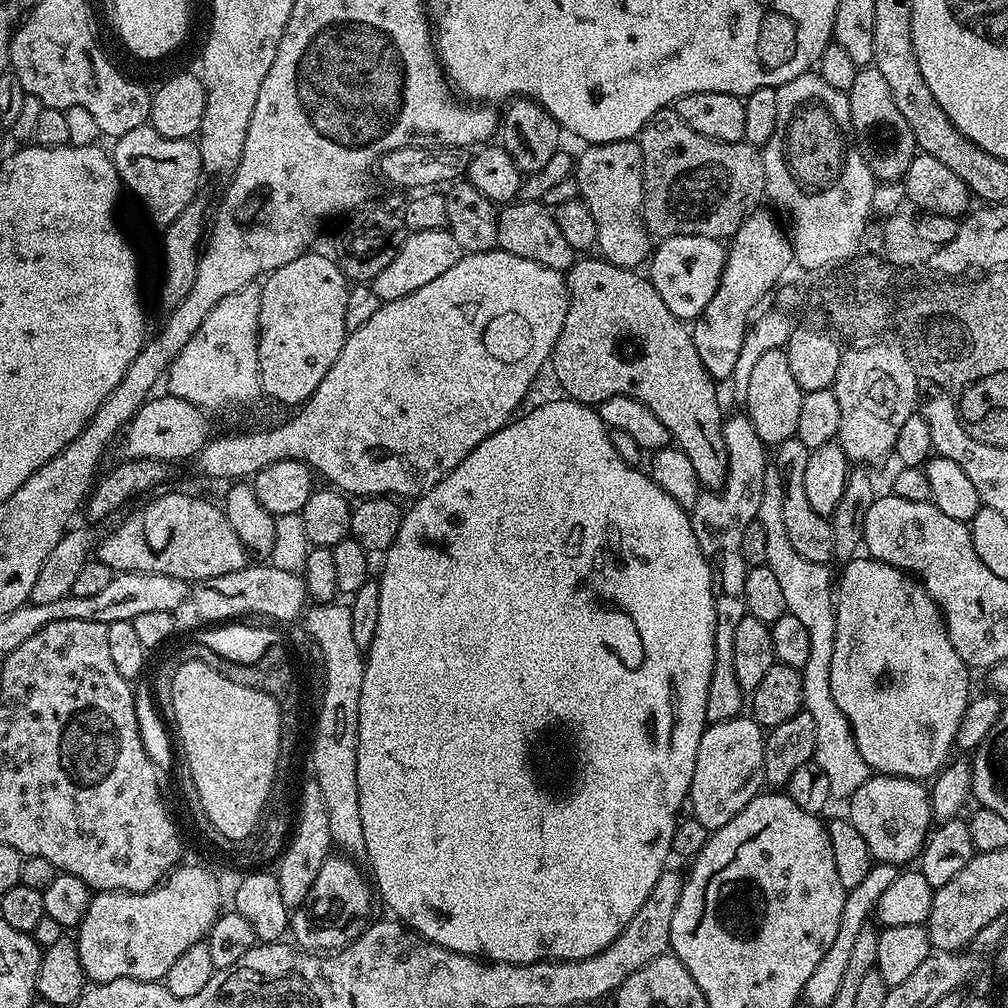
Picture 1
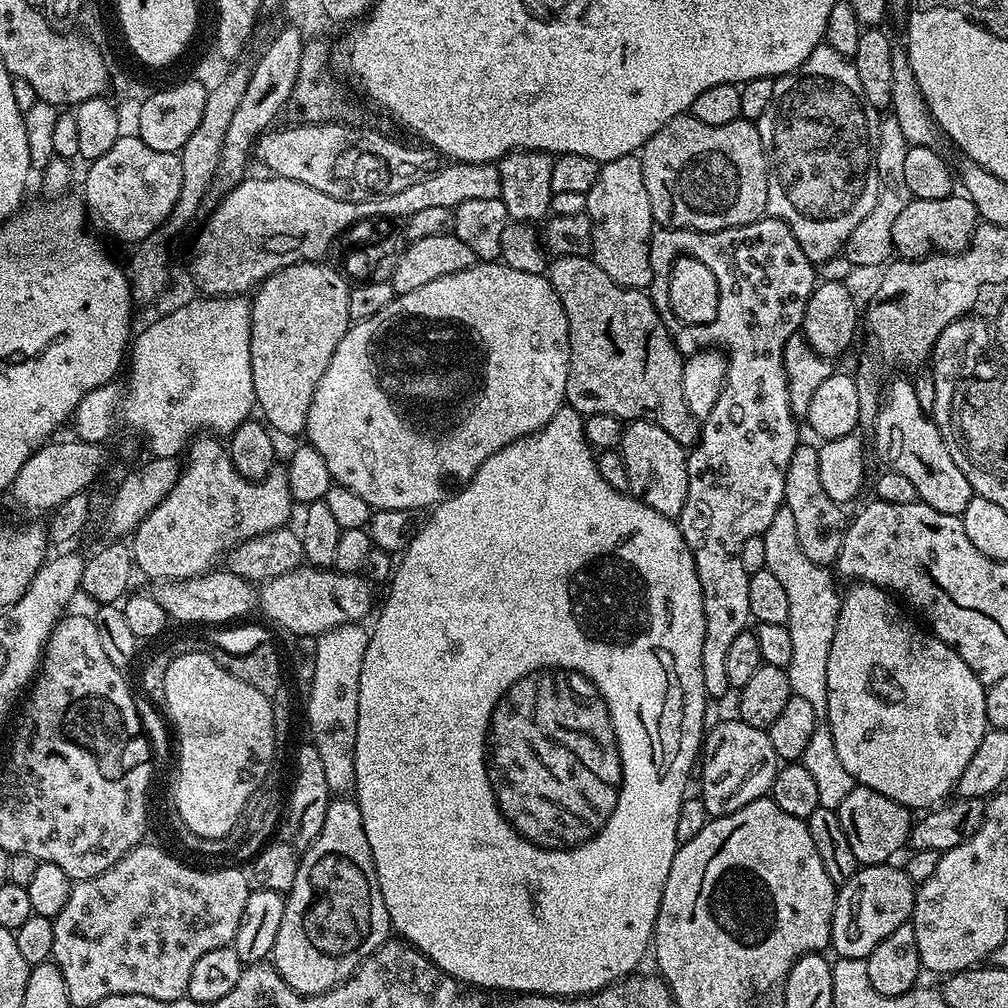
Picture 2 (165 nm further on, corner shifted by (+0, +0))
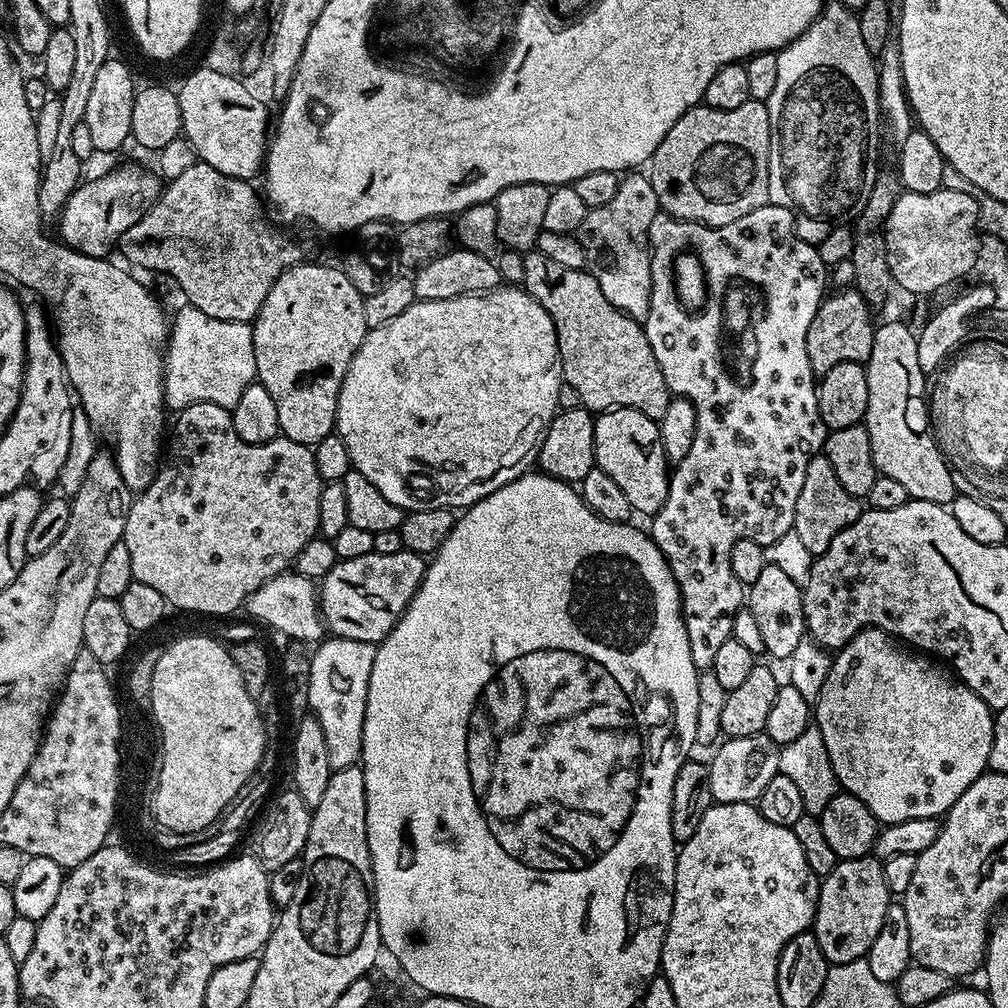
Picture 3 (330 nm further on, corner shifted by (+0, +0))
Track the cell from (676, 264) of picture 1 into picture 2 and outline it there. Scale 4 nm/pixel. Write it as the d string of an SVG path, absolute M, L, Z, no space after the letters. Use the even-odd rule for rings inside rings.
M765 215L759 220L750 222L746 226L737 228L727 228L717 232L695 232L689 228L662 228L657 227L652 233L650 242L650 266L652 267L652 287L650 295L666 330L676 343L676 348L682 354L702 352L715 346L723 350L728 357L728 369L726 370L726 382L722 386L722 394L718 398L718 403L714 410L710 410L710 418L702 421L700 438L698 443L688 452L688 477L690 478L690 490L686 490L686 506L678 518L680 533L684 536L686 546L690 546L690 554L694 558L694 566L698 570L698 582L702 586L702 602L704 603L704 613L706 614L706 638L702 638L702 682L704 683L704 695L709 698L715 696L729 695L730 677L726 675L726 657L729 647L742 634L750 624L752 615L750 614L750 586L748 585L749 574L742 566L740 551L743 543L748 538L763 536L766 526L774 522L774 514L784 503L784 491L786 490L786 466L790 466L790 454L794 454L797 444L801 443L802 436L796 429L798 424L797 417L792 414L790 406L790 390L786 382L786 370L782 362L782 350L791 336L797 335L801 331L803 315L806 314L806 304L810 301L810 296L818 284L816 278L817 269L812 261L802 254L802 246L794 238L790 226L786 222L775 220L773 216ZM712 287L716 287L716 313L712 316L712 321L704 320L708 316L708 295L712 292Z

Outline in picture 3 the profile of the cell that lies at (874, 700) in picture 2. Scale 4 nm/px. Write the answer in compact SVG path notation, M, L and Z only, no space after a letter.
M863 628L854 638L850 638L846 647L832 656L830 674L826 674L822 694L814 701L814 726L822 734L822 742L826 742L826 754L830 754L830 766L834 766L837 785L862 801L881 825L910 822L910 818L940 818L948 813L954 802L958 802L958 798L962 798L966 789L988 768L993 717L993 709L988 708L986 702L982 702L982 698L978 698L978 694L974 694L974 690L964 685L943 663L919 651L909 650L881 628Z

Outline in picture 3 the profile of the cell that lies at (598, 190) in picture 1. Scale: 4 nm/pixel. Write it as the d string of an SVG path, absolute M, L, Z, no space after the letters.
M632 170L621 179L614 198L606 202L606 206L590 208L586 218L582 222L578 233L578 239L582 250L586 254L586 268L591 272L592 277L602 286L602 294L606 294L606 302L622 314L638 321L644 321L650 310L650 294L652 293L652 244L650 238L650 226L654 218L661 211L658 202L658 194L654 194L654 186L643 171Z

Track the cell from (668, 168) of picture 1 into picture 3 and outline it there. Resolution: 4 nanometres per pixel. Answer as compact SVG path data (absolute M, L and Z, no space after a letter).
M747 100L735 110L714 110L707 106L689 108L666 138L658 142L650 161L650 179L654 194L658 194L661 209L676 220L705 224L708 228L730 226L750 210L768 203L768 147L770 146L770 114L762 100Z

